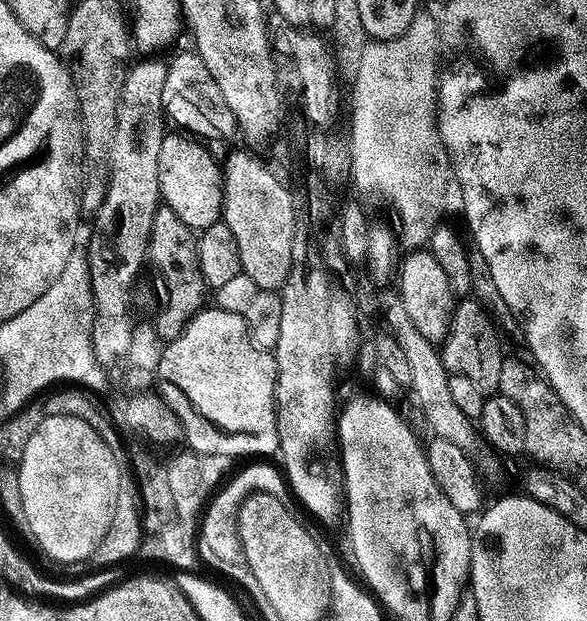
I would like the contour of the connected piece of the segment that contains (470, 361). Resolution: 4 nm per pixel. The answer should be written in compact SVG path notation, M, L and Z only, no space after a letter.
M464 298L452 310L452 321L446 338L439 349L440 361L453 376L466 378L486 398L491 397L498 389L498 373L502 368L500 340L496 337L497 325L491 316L484 311L480 301L475 298Z

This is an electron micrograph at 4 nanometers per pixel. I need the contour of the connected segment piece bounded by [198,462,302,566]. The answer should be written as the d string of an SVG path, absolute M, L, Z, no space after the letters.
M272 462L245 464L248 465L245 468L237 467L216 489L199 519L199 547L205 553L208 551L216 559L215 563L220 566L224 563L227 565L244 563L242 538L238 534L238 514L242 502L246 502L246 498L250 498L256 492L270 494L270 498L278 498L278 502L282 502L282 506L286 506L286 510L290 510L290 514L300 516L302 512L296 497L292 495L292 489L288 487L288 481L283 471L275 463L273 463L274 465Z

